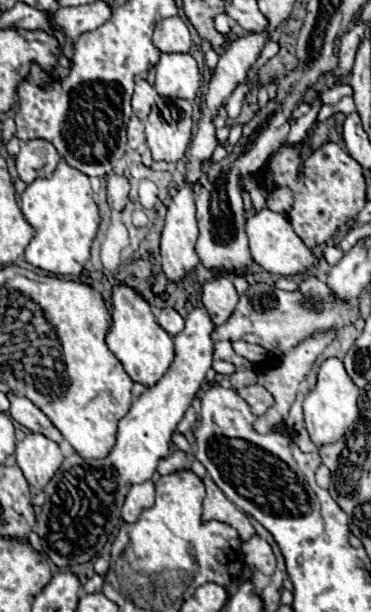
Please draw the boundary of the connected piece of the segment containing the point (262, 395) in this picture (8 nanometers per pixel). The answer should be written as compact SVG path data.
M247 385L247 387L237 389L237 393L239 393L239 397L243 397L251 405L251 409L257 417L261 417L273 403L271 393L261 385Z

